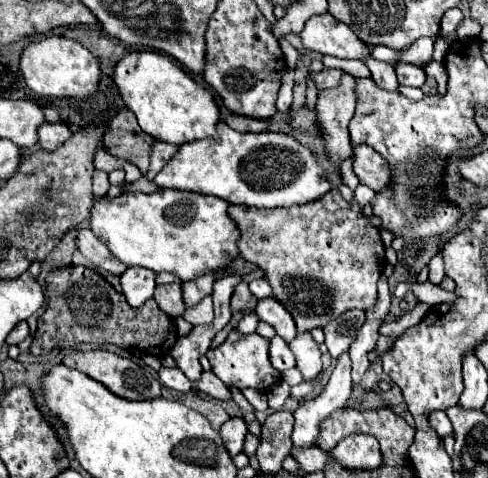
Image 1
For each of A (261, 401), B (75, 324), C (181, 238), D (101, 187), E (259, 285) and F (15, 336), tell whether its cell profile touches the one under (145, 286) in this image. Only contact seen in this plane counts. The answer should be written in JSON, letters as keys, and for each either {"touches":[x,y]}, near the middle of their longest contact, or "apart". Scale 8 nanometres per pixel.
{"A":"apart","B":{"touches":[130,304]},"C":{"touches":[143,268]},"D":"apart","E":"apart","F":"apart"}

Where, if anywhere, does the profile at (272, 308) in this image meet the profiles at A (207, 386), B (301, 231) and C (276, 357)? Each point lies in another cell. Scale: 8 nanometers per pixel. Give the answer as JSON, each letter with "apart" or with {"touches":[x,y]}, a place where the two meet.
{"A":"apart","B":{"touches":[287,310]},"C":{"touches":[282,338]}}

